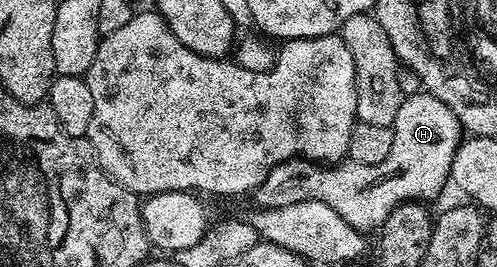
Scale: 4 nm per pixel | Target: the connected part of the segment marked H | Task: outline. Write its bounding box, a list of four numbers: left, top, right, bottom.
[252,90,464,233]

